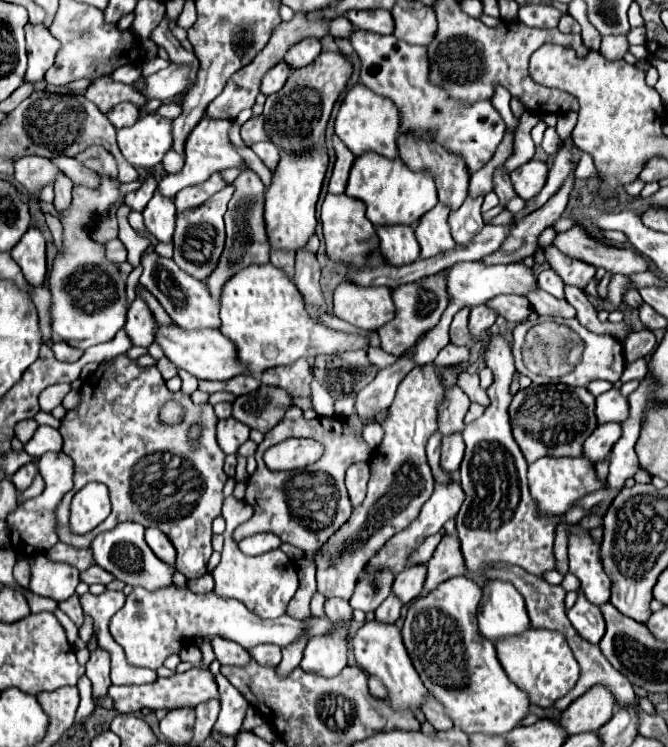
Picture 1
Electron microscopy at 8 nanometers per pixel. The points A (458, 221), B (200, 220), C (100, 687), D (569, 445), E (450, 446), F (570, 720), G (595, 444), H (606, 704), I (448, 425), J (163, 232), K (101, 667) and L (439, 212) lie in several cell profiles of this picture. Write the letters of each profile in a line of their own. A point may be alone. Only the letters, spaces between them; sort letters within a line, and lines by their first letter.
A
B
C K
D
E
F H
G
I
J
L

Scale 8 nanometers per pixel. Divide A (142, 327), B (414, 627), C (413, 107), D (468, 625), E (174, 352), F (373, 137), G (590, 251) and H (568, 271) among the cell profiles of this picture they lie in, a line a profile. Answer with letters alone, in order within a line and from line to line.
A
B D
C
E
F
G
H

